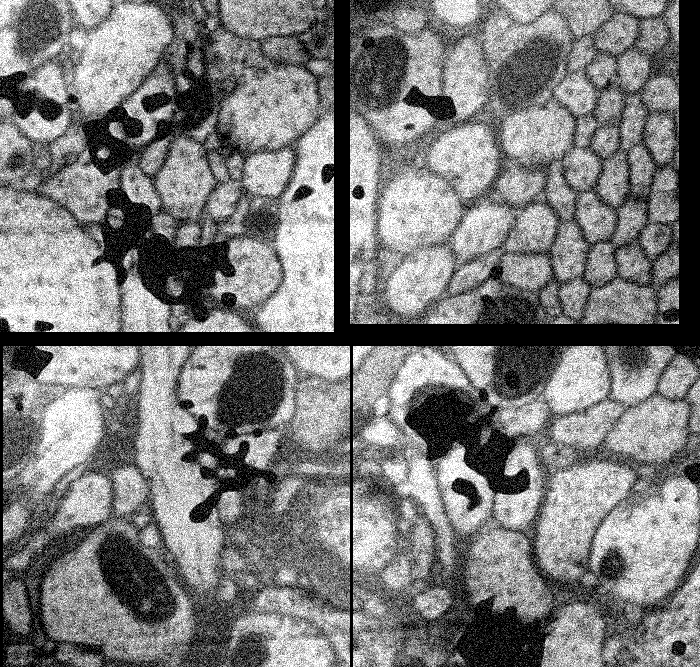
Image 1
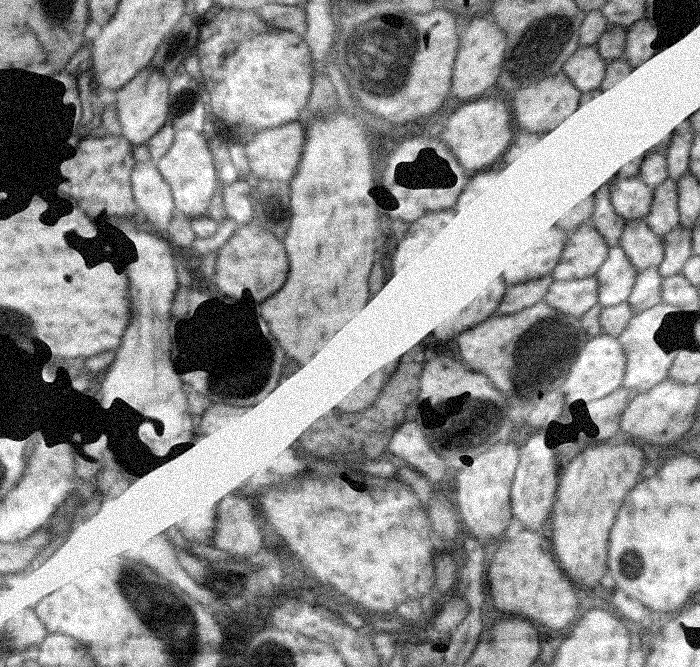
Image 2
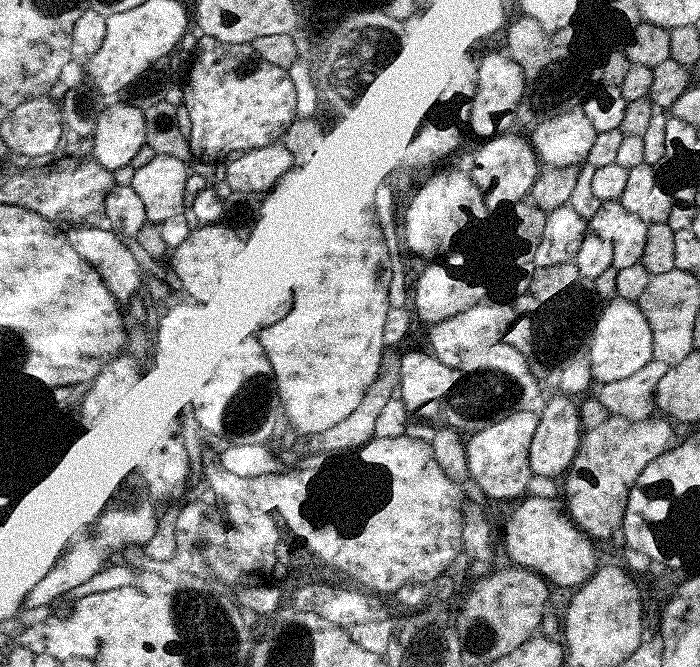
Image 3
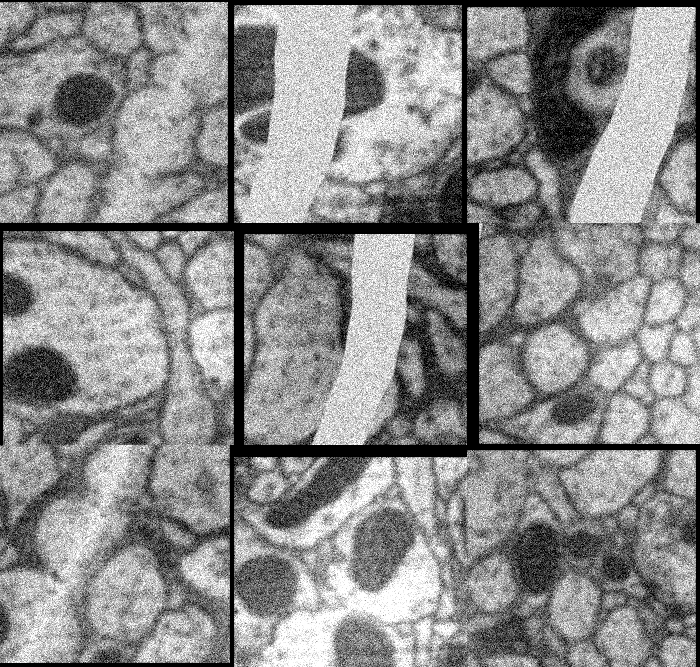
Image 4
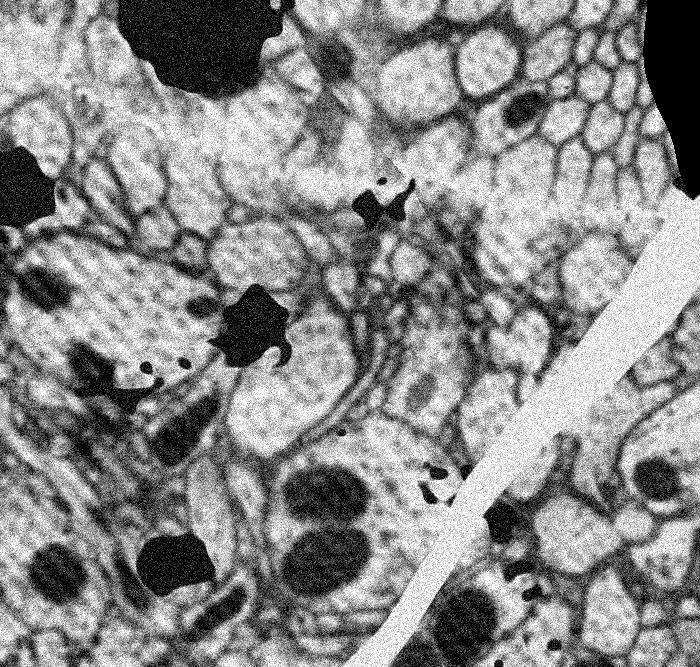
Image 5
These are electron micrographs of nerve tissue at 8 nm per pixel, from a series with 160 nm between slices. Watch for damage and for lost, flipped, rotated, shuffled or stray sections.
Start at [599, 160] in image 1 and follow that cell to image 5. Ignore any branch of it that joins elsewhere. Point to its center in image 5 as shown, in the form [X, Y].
[594, 83]

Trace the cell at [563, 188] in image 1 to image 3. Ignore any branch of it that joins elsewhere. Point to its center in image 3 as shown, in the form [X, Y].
[583, 199]

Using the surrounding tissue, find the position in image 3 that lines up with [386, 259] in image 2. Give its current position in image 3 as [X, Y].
[406, 311]

